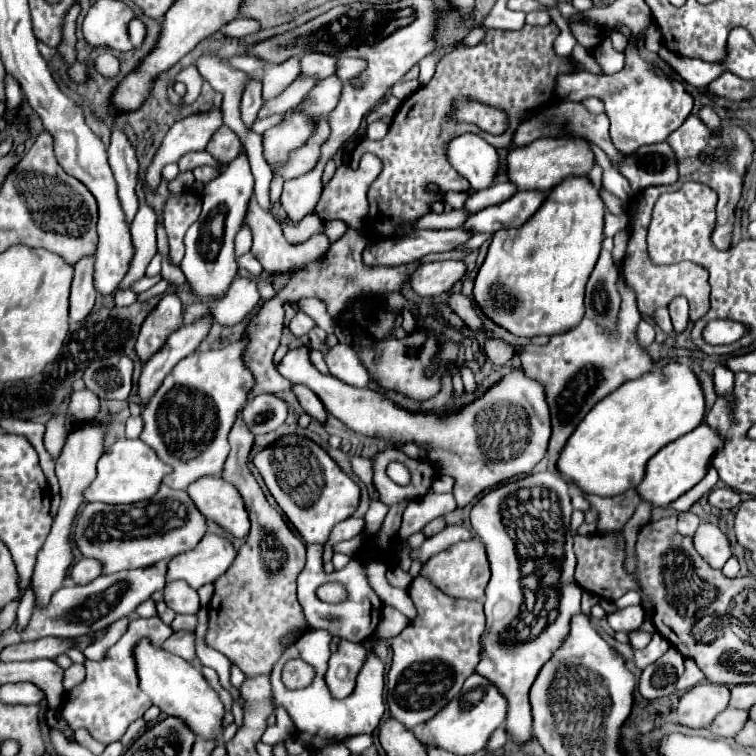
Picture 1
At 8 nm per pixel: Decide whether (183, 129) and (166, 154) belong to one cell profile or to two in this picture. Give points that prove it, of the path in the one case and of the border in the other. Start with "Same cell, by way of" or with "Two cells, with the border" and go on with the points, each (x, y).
Same cell, by way of (169, 140)

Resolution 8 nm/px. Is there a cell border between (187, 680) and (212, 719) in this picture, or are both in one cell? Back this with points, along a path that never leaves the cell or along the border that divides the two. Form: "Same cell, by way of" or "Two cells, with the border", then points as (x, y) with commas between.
Same cell, by way of (195, 702)

